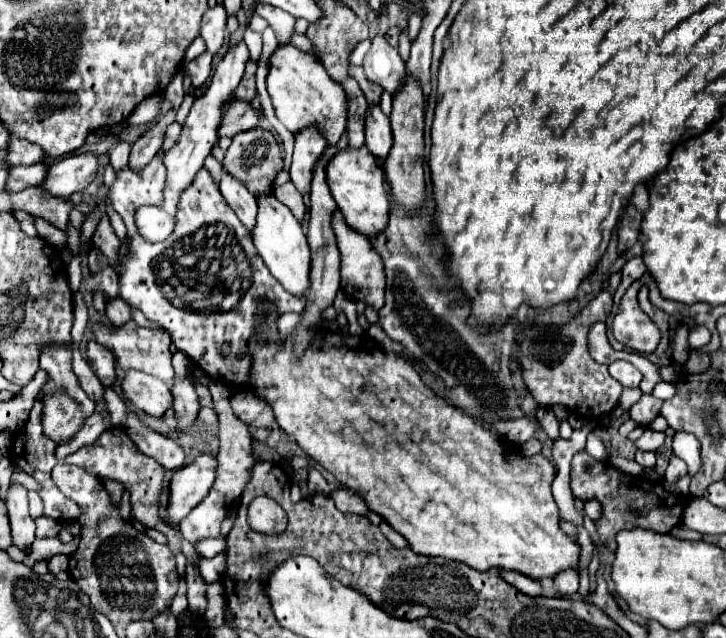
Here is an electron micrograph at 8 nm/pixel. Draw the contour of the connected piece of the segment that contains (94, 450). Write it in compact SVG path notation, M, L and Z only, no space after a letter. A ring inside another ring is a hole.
M114 426L114 428L106 430L100 436L100 446L96 446L96 444L84 446L78 452L74 452L72 456L66 456L62 462L76 464L100 480L109 478L120 482L124 486L124 490L130 492L130 506L140 524L144 524L146 528L162 530L164 534L172 532L172 526L160 514L160 492L162 492L162 482L164 482L164 468L154 458L150 458L138 450L138 446L130 440L124 426Z

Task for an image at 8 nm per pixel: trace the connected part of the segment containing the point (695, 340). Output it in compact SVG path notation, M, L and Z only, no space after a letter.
M694 326L690 330L690 348L702 348L710 342L710 332L704 326Z

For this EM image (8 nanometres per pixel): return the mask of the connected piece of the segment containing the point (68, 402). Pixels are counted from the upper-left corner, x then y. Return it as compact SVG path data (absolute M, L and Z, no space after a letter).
M58 394L44 400L42 424L44 424L44 432L52 436L54 442L64 444L72 438L72 434L76 434L76 430L80 430L84 418L76 402L72 402L72 398L68 398L66 394Z

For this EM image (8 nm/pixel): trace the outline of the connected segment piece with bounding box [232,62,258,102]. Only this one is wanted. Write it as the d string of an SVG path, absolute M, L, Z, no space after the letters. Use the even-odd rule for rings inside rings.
M248 62L248 64L246 64L246 72L244 72L244 78L242 78L240 86L234 90L234 94L232 94L232 100L252 102L252 100L256 98L256 84L254 84L254 78L256 78L256 70L258 70L258 64L256 64L256 62Z

